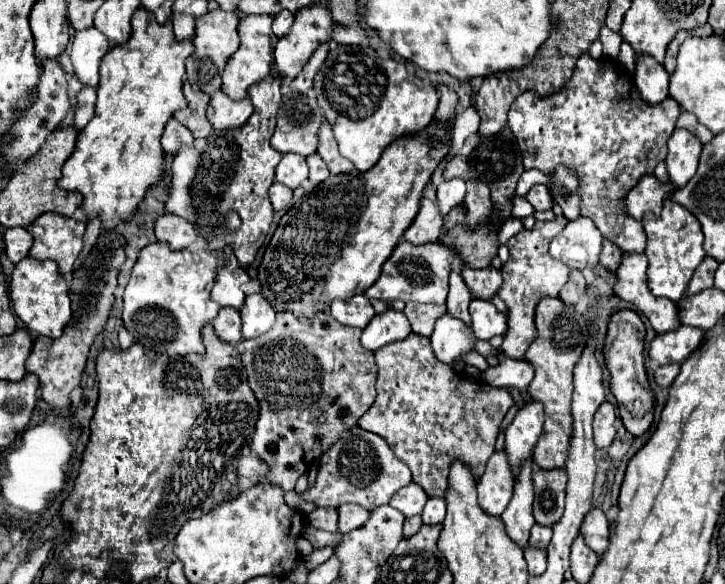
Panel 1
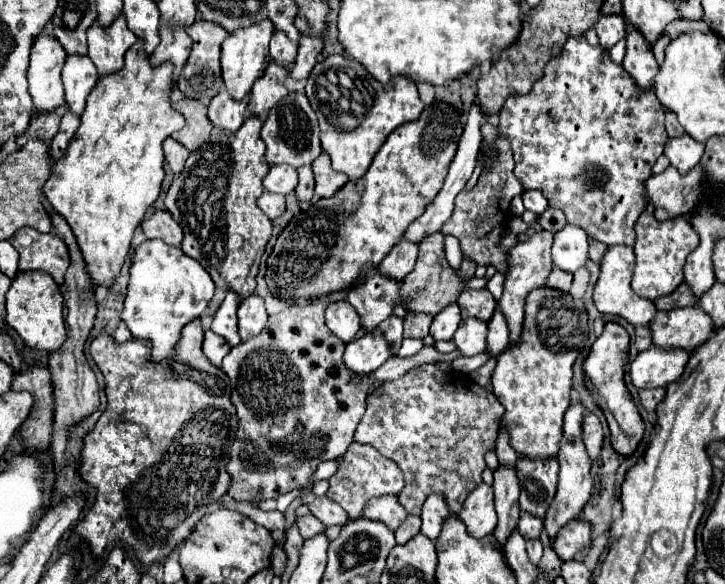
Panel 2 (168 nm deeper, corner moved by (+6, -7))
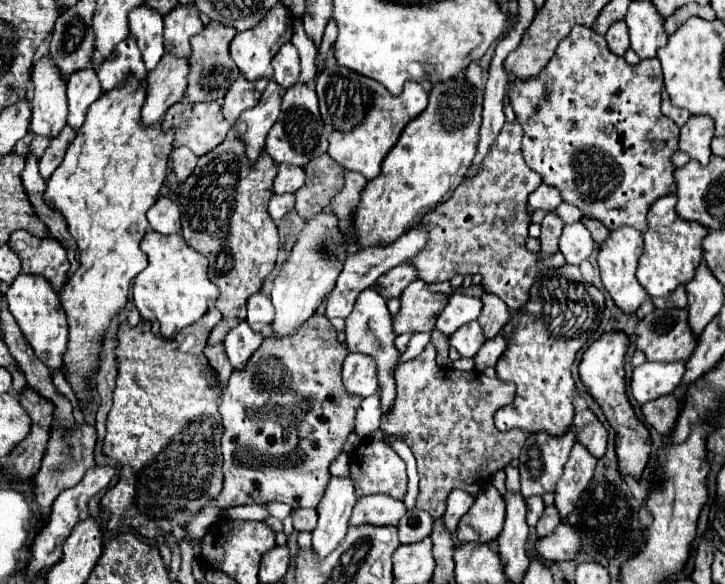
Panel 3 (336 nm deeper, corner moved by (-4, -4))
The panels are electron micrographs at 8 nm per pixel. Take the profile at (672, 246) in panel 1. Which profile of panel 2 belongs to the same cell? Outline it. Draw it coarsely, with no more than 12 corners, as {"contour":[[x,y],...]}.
{"contour":[[685,216],[635,224],[631,288],[641,298],[673,292],[699,236]]}

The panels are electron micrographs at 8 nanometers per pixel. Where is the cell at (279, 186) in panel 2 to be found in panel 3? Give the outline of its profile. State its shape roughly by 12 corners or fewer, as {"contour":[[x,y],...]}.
{"contour":[[279,165],[273,191],[295,193],[305,183],[305,171]]}

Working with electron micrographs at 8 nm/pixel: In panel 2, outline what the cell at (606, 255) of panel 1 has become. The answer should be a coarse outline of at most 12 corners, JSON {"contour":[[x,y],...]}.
{"contour":[[589,240],[589,258],[601,262],[607,252],[605,244]]}

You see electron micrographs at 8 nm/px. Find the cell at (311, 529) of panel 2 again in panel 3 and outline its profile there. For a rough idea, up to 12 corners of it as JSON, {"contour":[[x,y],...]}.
{"contour":[[293,509],[293,527],[313,531],[315,509]]}

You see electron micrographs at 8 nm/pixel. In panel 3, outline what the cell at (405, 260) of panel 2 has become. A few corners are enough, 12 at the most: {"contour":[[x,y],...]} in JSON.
{"contour":[[401,263],[379,277],[375,291],[385,299],[399,297],[415,269]]}

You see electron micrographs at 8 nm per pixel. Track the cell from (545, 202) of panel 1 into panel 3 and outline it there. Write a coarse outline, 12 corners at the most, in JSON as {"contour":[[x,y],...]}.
{"contour":[[541,183],[531,195],[533,209],[551,211],[561,203],[559,189]]}

